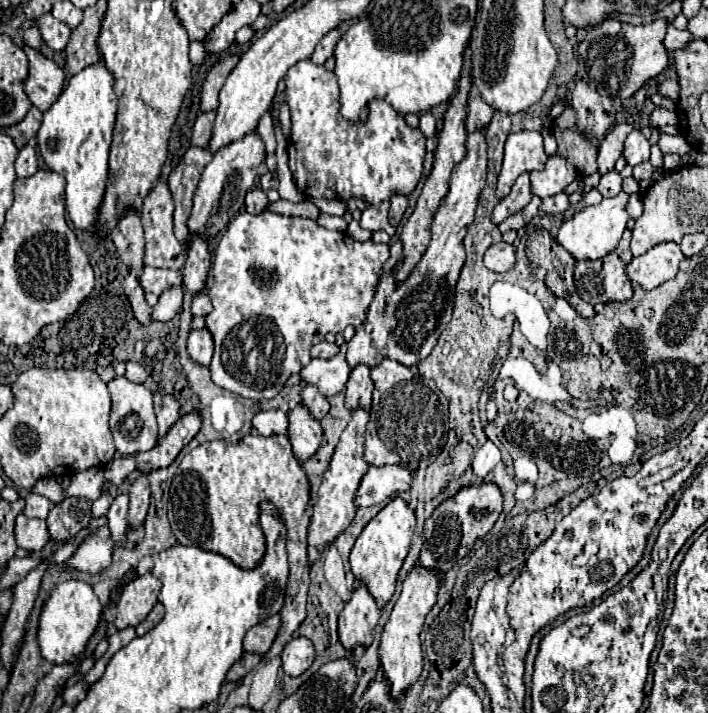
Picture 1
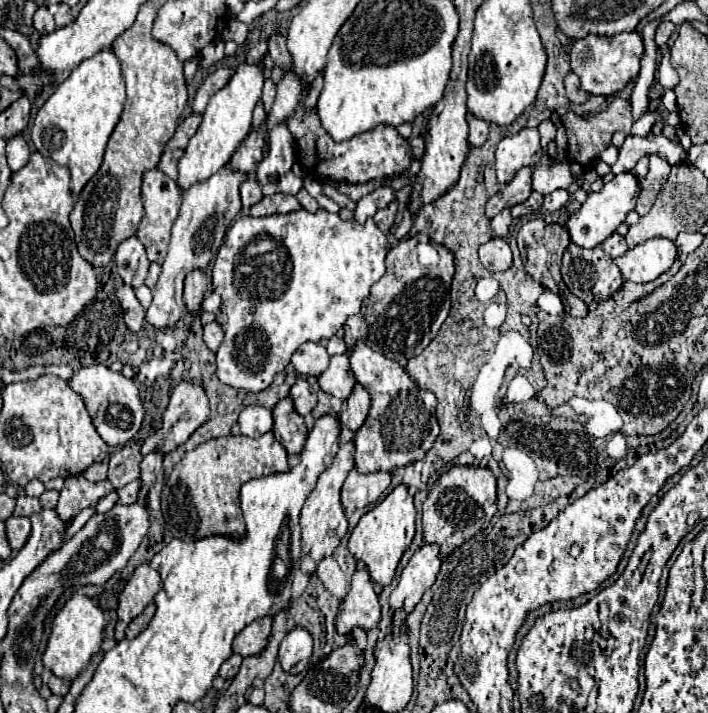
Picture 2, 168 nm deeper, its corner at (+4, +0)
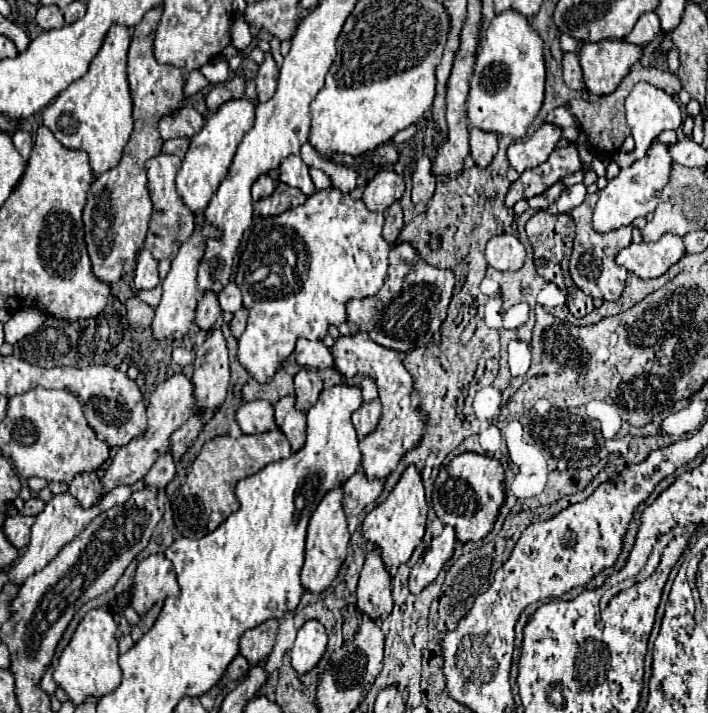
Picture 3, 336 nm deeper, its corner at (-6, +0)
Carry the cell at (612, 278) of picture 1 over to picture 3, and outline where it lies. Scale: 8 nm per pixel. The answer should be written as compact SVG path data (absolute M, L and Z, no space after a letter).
M588 194L586 200L572 210L572 218L576 222L576 238L574 238L574 248L572 248L572 256L570 256L570 274L572 274L574 284L584 294L588 294L592 298L602 298L602 300L618 300L624 290L628 270L616 266L614 258L616 258L618 250L630 246L632 226L622 226L622 228L606 232L606 234L594 232L592 230L592 210L594 210L596 198L598 198L598 194Z

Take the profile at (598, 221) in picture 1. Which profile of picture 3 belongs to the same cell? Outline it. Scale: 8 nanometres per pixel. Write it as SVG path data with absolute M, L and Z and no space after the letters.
M654 144L642 160L636 160L632 166L622 168L620 174L608 180L608 186L598 192L600 198L594 208L594 220L592 220L594 230L602 234L622 226L630 226L634 218L646 216L648 212L652 212L658 204L662 188L670 178L670 170L672 170L672 158L668 154L668 146L664 144Z

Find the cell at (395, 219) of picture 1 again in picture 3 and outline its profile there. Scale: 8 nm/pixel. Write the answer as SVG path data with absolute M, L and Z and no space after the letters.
M394 202L390 208L386 208L384 210L384 218L386 218L386 222L384 222L384 238L390 244L394 244L396 238L398 238L398 234L400 234L400 230L402 230L402 226L404 226L400 202Z

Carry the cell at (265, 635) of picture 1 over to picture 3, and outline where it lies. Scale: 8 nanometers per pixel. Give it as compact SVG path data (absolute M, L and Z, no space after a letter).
M266 620L264 624L246 630L240 638L240 654L250 662L250 664L258 664L260 660L264 660L276 642L276 634L278 634L278 620Z

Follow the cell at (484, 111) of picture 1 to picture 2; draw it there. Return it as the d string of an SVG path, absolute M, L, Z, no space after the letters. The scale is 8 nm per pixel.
M468 114L468 126L470 126L470 146L482 146L488 138L488 122L480 120L480 118L472 118L472 114Z

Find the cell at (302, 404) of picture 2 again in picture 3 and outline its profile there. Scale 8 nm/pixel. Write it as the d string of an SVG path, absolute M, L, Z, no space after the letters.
M300 370L294 376L294 386L296 386L296 408L306 412L314 402L318 402L318 394L322 392L322 378L318 376L316 370Z

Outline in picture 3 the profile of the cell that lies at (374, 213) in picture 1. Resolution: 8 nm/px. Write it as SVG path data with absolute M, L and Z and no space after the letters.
M380 170L364 188L364 204L372 212L384 212L404 194L404 180L394 170Z

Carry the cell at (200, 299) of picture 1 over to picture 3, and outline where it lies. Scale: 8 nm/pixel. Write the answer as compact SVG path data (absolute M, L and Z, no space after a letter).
M230 282L220 294L218 294L218 300L220 300L220 308L224 312L236 312L242 308L242 294L238 290L238 286L234 282Z

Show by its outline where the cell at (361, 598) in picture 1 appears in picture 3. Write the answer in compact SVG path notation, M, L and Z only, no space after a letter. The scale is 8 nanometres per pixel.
M374 550L366 556L364 568L358 580L356 608L372 620L384 620L392 612L392 588L390 574L382 564L380 552Z

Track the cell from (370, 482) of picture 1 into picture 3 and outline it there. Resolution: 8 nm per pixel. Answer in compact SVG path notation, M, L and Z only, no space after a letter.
M362 466L344 484L344 512L358 516L368 504L374 504L384 490L384 480L366 480Z

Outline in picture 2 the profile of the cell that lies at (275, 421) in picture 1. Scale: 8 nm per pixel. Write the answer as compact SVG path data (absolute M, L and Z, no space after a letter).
M248 406L240 412L238 426L240 426L240 434L258 438L272 430L272 410L264 406Z

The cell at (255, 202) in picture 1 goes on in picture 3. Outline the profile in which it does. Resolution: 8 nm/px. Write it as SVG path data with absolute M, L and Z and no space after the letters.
M262 174L252 186L252 198L254 200L268 198L272 192L274 192L274 182L272 182L272 178L268 174Z

